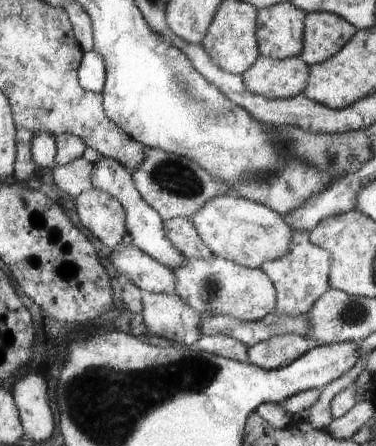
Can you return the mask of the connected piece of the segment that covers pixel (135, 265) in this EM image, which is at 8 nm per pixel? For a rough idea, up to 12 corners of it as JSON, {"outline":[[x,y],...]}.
{"outline":[[135,246],[113,251],[112,273],[142,291],[177,295],[176,273]]}

